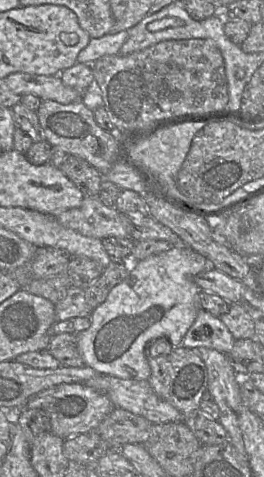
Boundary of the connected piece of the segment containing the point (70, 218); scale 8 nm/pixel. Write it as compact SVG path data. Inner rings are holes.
M84 196L79 207L54 217L62 226L84 236L100 240L108 236L132 238L132 225L125 214L104 205L97 197Z

